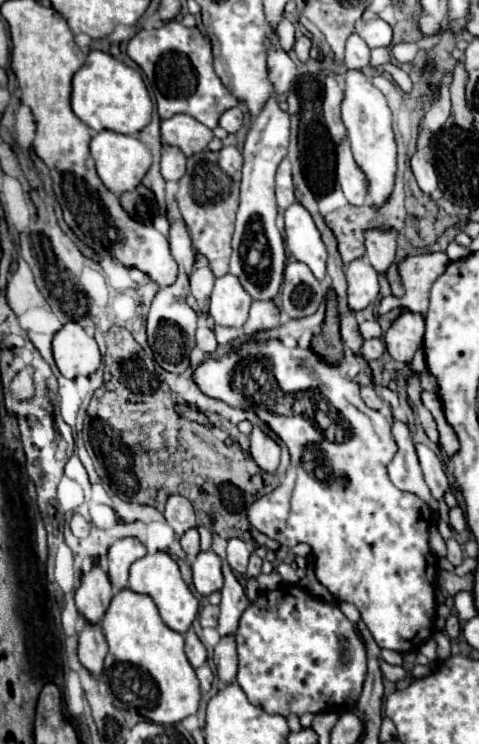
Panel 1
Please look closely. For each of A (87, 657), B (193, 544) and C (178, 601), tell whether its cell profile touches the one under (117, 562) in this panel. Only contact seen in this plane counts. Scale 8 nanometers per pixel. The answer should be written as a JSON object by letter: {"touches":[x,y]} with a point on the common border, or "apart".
{"A":"apart","B":"apart","C":{"touches":[129,568]}}

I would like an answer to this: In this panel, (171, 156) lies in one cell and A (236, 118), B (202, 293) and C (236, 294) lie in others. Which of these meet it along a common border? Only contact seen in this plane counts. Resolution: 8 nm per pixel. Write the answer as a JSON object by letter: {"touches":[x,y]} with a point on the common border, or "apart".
{"A":"apart","B":"apart","C":"apart"}

